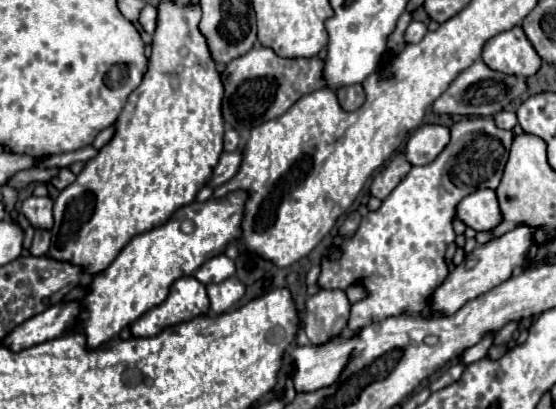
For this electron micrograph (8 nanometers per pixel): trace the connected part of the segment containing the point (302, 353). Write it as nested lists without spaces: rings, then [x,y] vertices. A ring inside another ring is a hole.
[[[335,337],[325,345],[299,345],[293,351],[293,365],[297,367],[295,391],[315,391],[337,381],[347,365],[355,343],[347,337]]]

